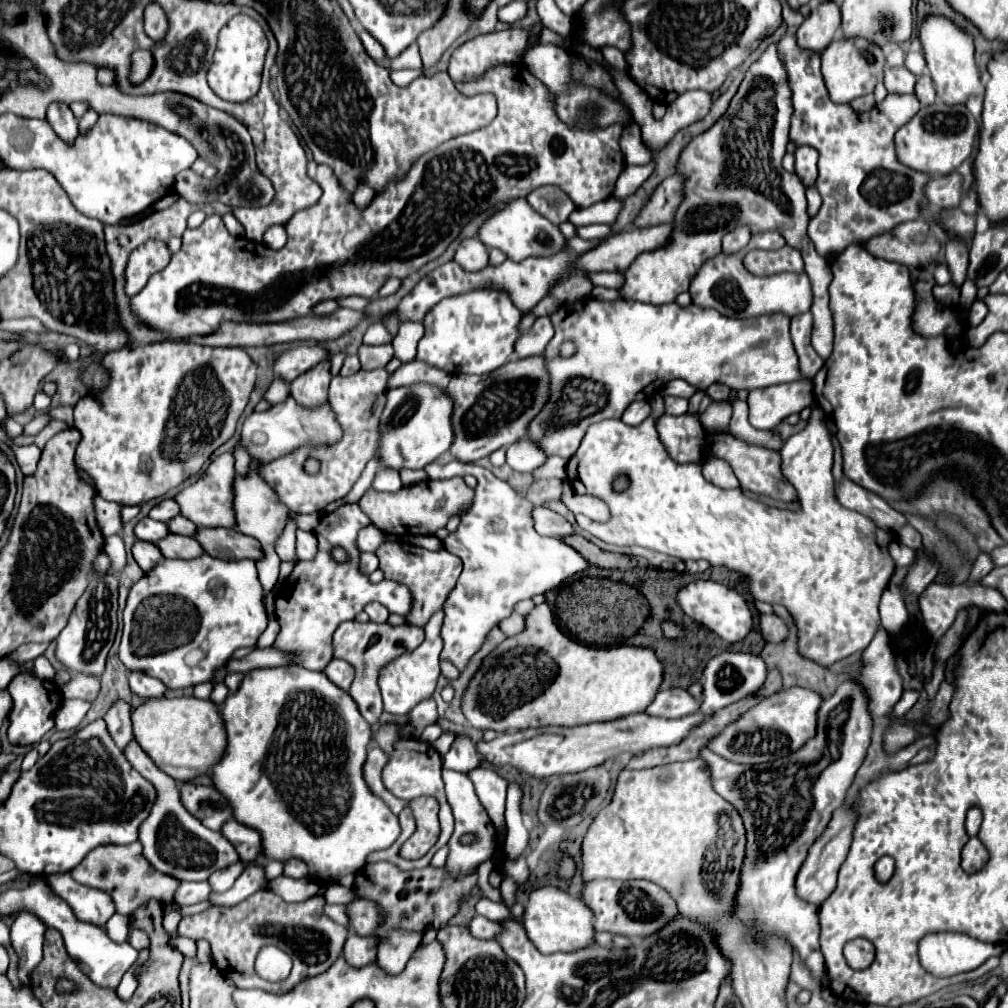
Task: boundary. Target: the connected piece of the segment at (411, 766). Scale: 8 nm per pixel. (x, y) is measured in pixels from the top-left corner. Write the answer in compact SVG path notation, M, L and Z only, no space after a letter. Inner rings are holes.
M386 722L378 728L378 732L374 734L374 742L388 754L388 766L384 766L382 770L382 782L386 786L388 792L392 792L396 798L402 798L402 800L412 800L412 798L418 798L418 796L434 796L440 804L440 838L438 842L432 846L432 850L418 858L418 860L402 860L398 856L398 850L400 846L404 844L404 840L407 840L410 837L410 834L414 832L414 818L410 814L410 810L404 810L400 814L400 836L398 840L394 842L392 848L388 850L380 850L380 852L372 852L368 856L368 862L392 862L394 866L400 866L400 870L418 870L418 868L424 868L430 864L432 856L442 848L446 846L452 830L454 830L454 818L452 818L452 808L448 806L446 802L446 794L444 794L444 782L442 782L442 756L436 752L436 748L428 742L420 742L418 738L412 736L412 740L408 736L402 734L402 724L398 722Z

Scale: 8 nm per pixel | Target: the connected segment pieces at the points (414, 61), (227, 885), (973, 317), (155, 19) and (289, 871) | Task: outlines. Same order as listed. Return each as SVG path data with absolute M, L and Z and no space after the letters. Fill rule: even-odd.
M418 44L408 46L400 56L396 56L390 62L390 70L418 70L418 68L422 68L422 58L420 58Z
M236 862L236 864L232 864L232 866L226 866L226 868L220 870L220 872L214 872L214 874L208 878L208 882L210 882L210 886L212 886L214 892L226 892L226 890L232 888L232 884L236 882L236 878L238 878L242 872L244 872L244 864L242 864L242 862Z
M976 300L968 312L968 324L970 326L978 326L988 314L988 306L982 302L982 300Z
M148 4L144 10L144 30L148 38L160 40L168 30L168 18L160 4Z
M294 858L292 862L284 864L284 874L290 878L304 878L304 874L306 874L304 868L308 868L308 866L304 862L300 862L298 858Z

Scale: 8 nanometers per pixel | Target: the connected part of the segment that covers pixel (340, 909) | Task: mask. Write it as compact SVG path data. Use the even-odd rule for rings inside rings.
M326 906L324 908L324 914L328 916L328 918L332 918L336 924L342 924L342 926L346 926L348 928L348 914L346 914L346 906Z

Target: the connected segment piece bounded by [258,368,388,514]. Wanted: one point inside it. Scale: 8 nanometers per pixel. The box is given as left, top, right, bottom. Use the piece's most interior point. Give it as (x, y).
(357, 401)

